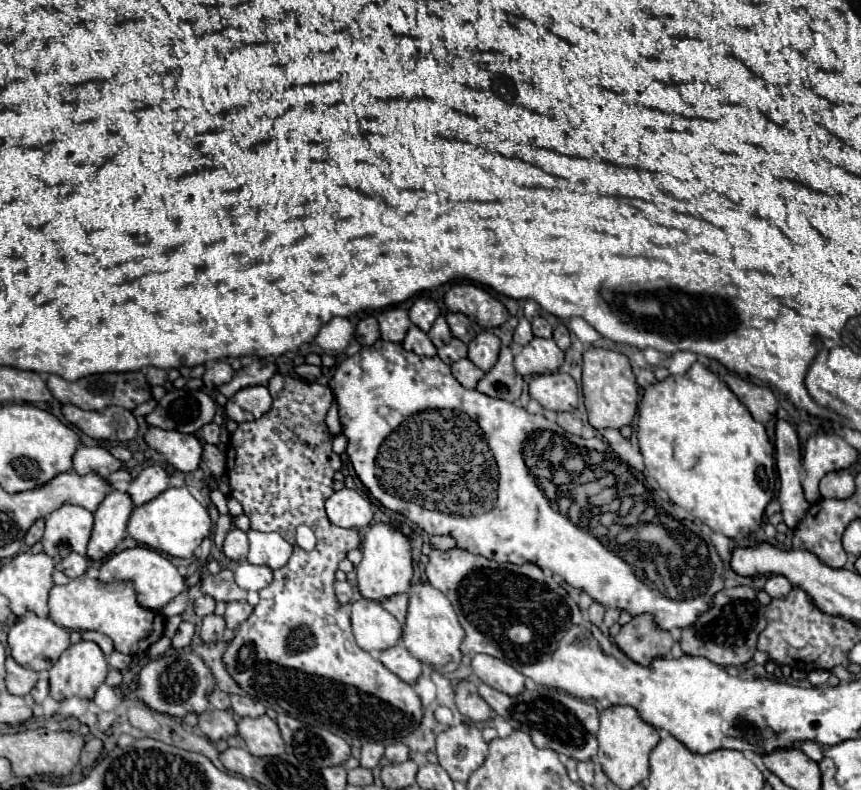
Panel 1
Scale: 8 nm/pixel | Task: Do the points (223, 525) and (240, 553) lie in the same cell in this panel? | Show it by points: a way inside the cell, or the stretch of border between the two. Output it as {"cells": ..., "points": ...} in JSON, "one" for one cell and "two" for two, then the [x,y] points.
{"cells":"two","points":[[220,552],[223,548],[224,540],[227,536],[227,533],[229,533],[229,531],[233,527]]}

